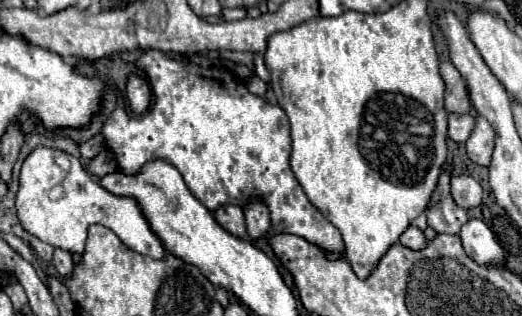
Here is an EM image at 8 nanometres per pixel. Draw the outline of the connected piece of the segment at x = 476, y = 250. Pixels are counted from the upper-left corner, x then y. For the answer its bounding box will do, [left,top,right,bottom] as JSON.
[461,219,505,265]

